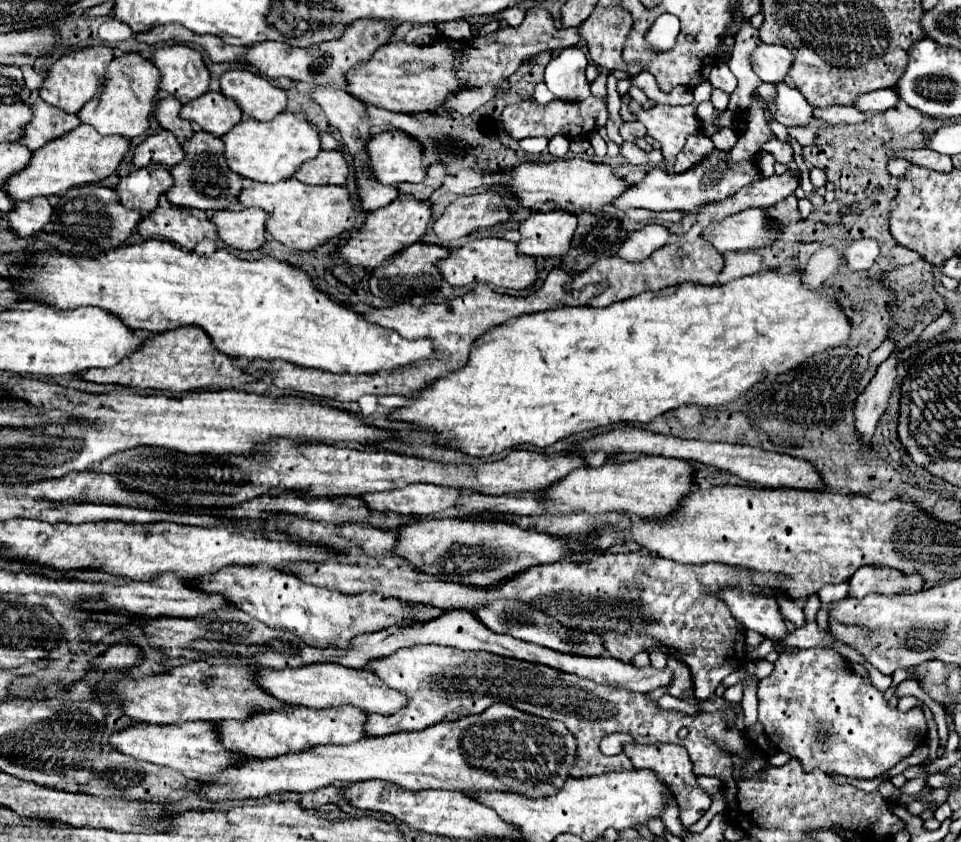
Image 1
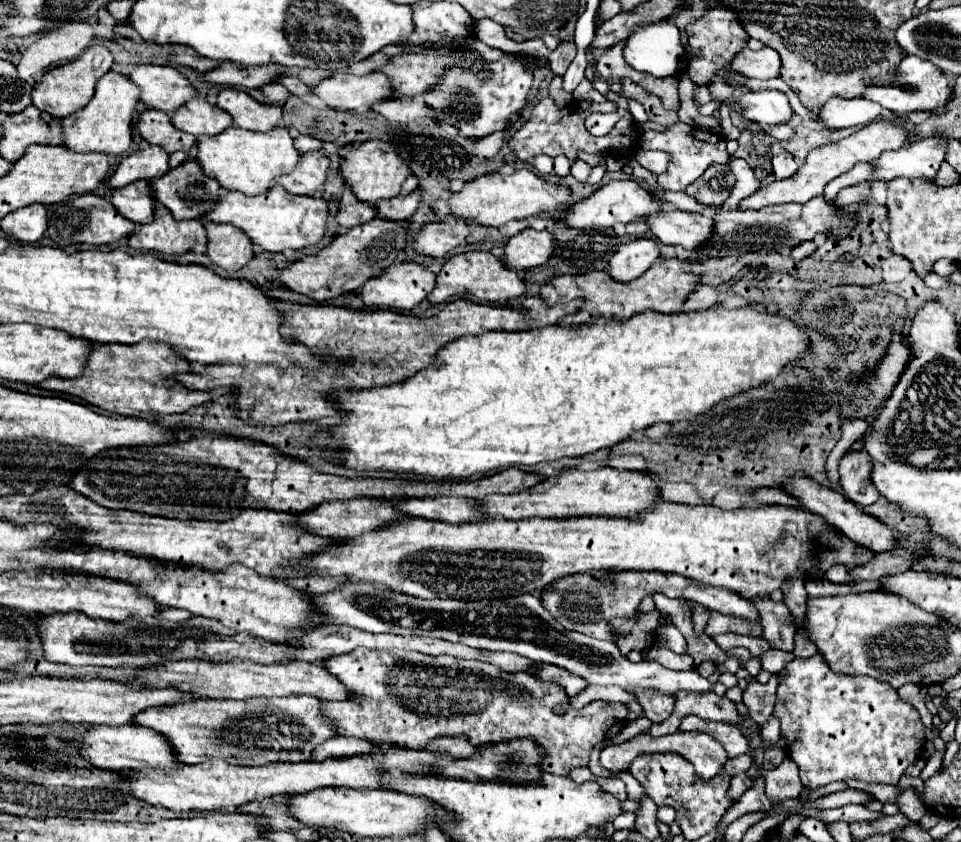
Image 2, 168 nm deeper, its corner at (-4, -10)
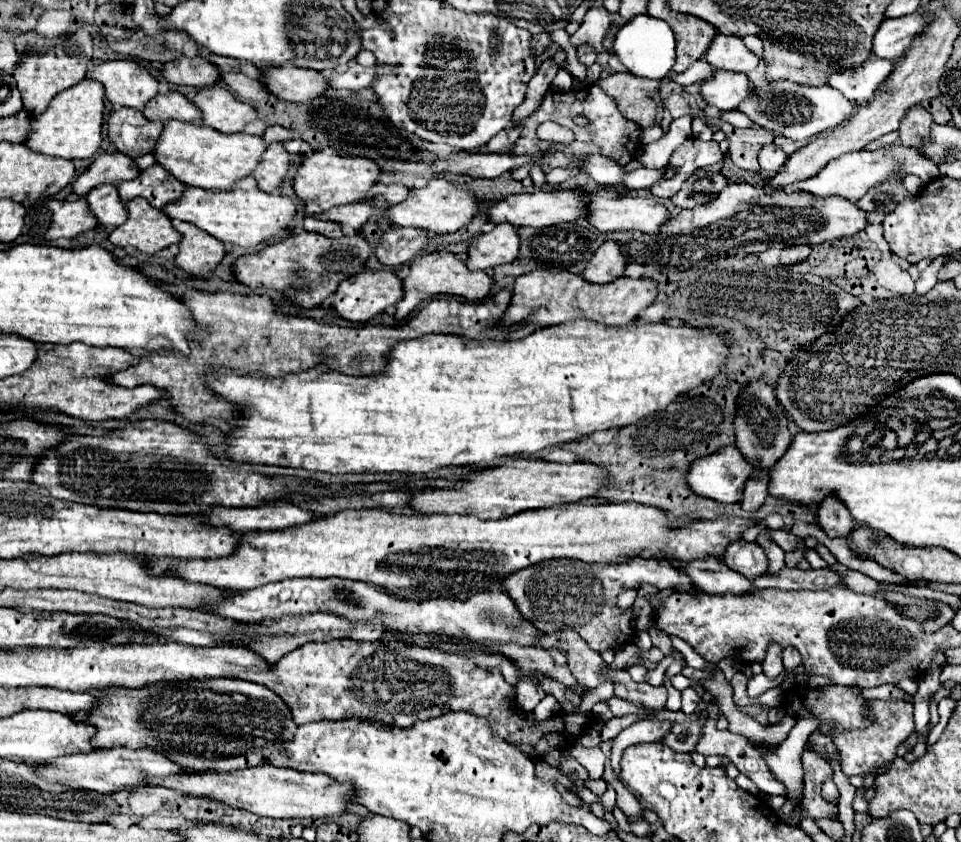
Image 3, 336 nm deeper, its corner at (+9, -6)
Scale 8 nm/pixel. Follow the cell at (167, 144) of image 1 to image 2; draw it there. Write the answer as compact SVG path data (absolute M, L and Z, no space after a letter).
M148 146L146 150L136 150L130 156L126 156L118 164L116 172L110 178L106 178L104 186L110 190L116 190L116 188L122 188L136 180L158 178L158 176L166 174L168 170L170 170L168 154L158 146Z

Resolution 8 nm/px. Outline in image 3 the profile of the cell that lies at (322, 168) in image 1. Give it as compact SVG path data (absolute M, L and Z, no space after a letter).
M281 142L269 144L267 152L263 154L261 162L257 164L255 172L251 174L259 188L263 192L279 192L279 186L283 184L287 172L291 166L291 154L285 150L285 146Z

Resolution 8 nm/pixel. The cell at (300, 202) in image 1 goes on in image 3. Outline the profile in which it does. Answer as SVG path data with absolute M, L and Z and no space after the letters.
M253 176L243 178L227 192L215 192L205 188L187 188L185 194L165 206L165 214L173 220L185 220L201 230L207 230L211 236L215 236L221 242L229 242L243 248L255 248L257 244L279 236L279 232L289 228L289 222L297 214L297 206L293 198L279 196L279 194L267 194L263 192Z

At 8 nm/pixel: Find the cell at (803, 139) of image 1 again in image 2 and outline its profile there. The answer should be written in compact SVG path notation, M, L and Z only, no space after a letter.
M774 124L768 128L762 128L766 134L770 134L776 140L790 140L794 136L794 130L788 124Z

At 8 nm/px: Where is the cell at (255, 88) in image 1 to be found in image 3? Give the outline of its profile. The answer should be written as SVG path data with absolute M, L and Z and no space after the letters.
M221 86L199 90L193 98L193 104L201 108L205 126L225 134L243 132L249 122L257 120L257 110L251 104L239 102L229 90Z

